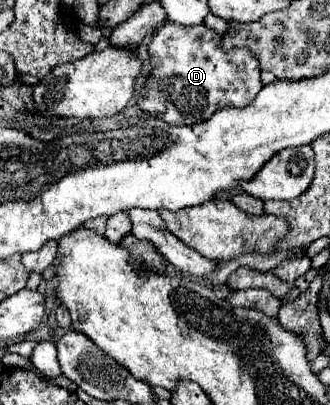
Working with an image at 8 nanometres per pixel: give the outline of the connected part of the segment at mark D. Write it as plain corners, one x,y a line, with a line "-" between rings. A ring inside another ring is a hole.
166,23
150,43
152,73
148,75
140,107
168,125
194,125
224,107
246,107
262,89
258,59
244,47
230,53
220,49
220,35
206,25
182,27

